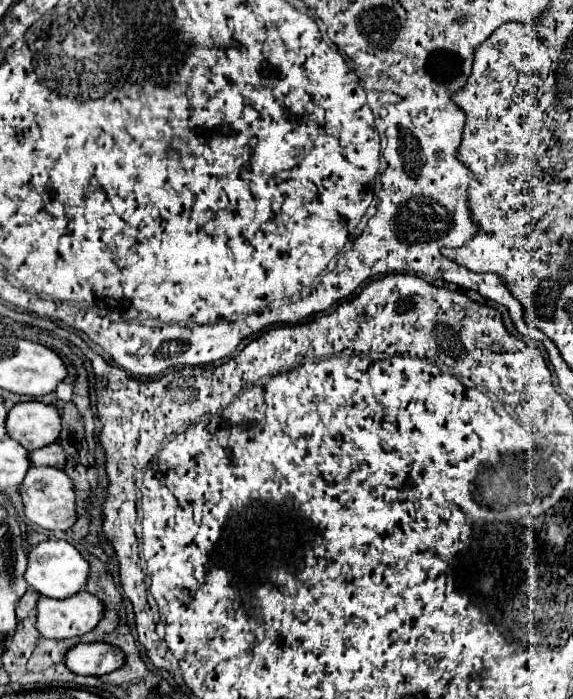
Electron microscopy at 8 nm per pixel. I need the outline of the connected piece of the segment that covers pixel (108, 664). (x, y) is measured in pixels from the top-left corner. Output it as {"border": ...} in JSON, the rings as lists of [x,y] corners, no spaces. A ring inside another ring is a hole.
{"border":[[[78,643],[68,649],[64,663],[76,675],[104,675],[118,669],[124,663],[124,655],[108,643]]]}

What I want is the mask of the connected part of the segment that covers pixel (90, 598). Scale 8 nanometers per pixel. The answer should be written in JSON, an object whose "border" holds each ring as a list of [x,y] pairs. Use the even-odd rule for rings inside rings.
{"border":[[[88,591],[74,593],[66,599],[38,597],[36,629],[48,639],[80,637],[96,627],[102,619],[104,605]]]}

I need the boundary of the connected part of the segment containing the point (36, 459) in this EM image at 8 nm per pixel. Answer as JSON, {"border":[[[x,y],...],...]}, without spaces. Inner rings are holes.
{"border":[[[52,443],[52,445],[46,445],[34,453],[30,453],[30,463],[34,467],[40,467],[40,465],[50,465],[50,467],[56,467],[56,469],[62,469],[64,463],[66,463],[66,457],[64,457],[64,451],[58,443]]]}

